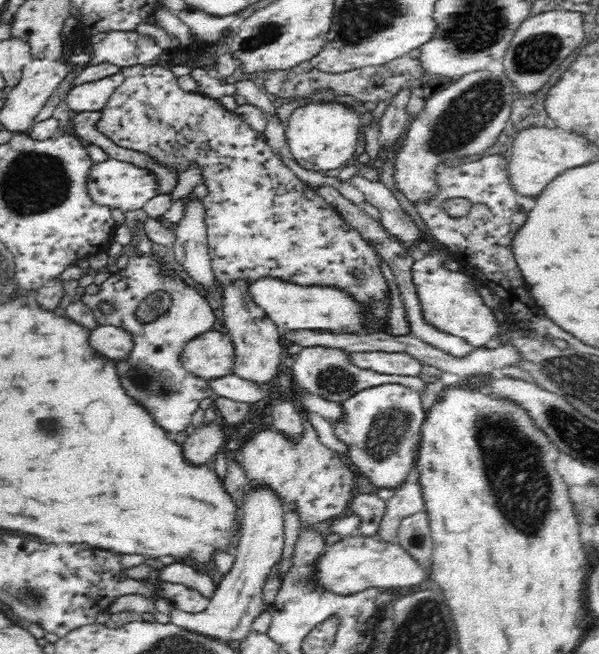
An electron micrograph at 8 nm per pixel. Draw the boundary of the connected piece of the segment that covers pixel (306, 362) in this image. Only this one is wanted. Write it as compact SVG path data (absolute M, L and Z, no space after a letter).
M324 345L302 347L302 350L294 356L294 364L289 372L294 375L300 387L306 387L314 394L320 394L333 402L344 403L353 394L371 386L378 386L387 382L398 382L404 386L412 386L413 390L424 390L424 382L418 376L398 376L382 374L375 370L356 365L352 361L352 352L340 347L329 347Z

